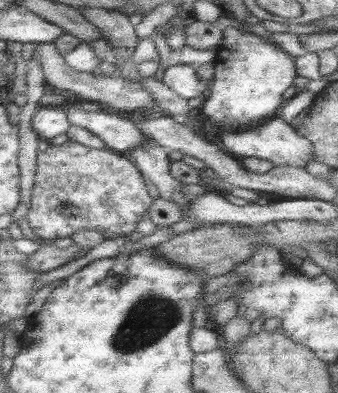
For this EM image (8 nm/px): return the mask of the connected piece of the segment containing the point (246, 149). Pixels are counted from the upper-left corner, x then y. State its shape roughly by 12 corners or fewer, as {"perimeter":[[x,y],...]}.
{"perimeter":[[283,118],[219,134],[237,157],[305,169],[309,140]]}

